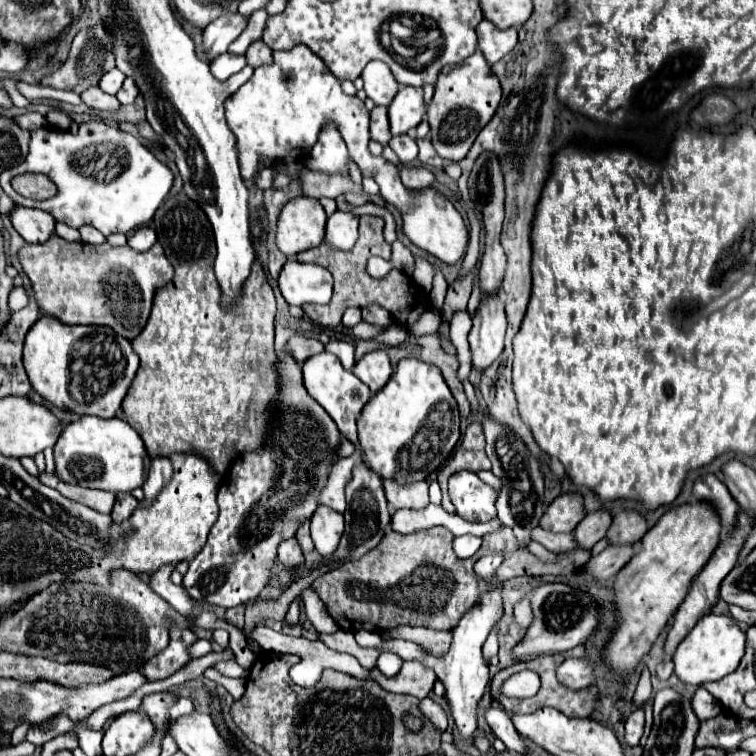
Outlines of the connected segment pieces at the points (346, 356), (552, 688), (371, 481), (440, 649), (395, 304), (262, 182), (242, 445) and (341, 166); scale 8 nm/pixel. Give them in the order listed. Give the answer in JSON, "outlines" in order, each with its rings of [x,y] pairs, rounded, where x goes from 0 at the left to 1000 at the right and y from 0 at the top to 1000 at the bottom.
{"outlines":[[[[438,450],[430,456],[430,463],[446,470],[456,488],[463,489],[468,484],[467,455],[455,450]]],[[[745,866],[742,869],[721,869],[718,874],[697,874],[697,877],[692,877],[692,885],[702,885],[702,888],[708,888],[713,896],[716,896],[716,911],[713,911],[713,917],[708,919],[708,922],[700,922],[700,925],[673,925],[673,922],[660,922],[657,925],[657,930],[663,930],[663,935],[665,938],[671,938],[673,943],[687,943],[687,946],[692,946],[692,943],[705,943],[705,940],[710,940],[710,938],[716,938],[716,935],[734,935],[734,938],[739,938],[739,940],[745,940],[750,948],[779,948],[784,940],[787,940],[787,930],[790,930],[790,925],[792,925],[792,914],[790,914],[790,909],[784,906],[784,909],[774,909],[774,911],[753,911],[753,909],[747,909],[747,906],[742,906],[739,901],[737,901],[737,896],[734,896],[734,888],[737,888],[737,882],[745,877]]],[[[475,612],[467,626],[464,636],[459,639],[459,676],[456,676],[456,705],[451,710],[451,718],[446,729],[438,734],[438,739],[454,739],[454,742],[467,742],[488,731],[493,724],[501,721],[501,716],[509,708],[509,700],[517,689],[515,673],[512,673],[512,660],[507,652],[507,636],[501,628],[491,626],[485,615]]],[[[525,829],[525,832],[517,832],[515,837],[530,845],[554,851],[560,858],[565,858],[575,869],[581,869],[581,864],[591,864],[597,853],[597,835],[575,835],[565,829]]],[[[480,284],[478,287],[475,316],[472,316],[470,327],[462,335],[451,335],[446,329],[438,329],[438,324],[433,324],[433,321],[425,321],[417,329],[406,329],[406,332],[396,335],[393,345],[419,348],[419,351],[435,356],[440,361],[440,369],[443,369],[440,396],[427,406],[403,403],[401,406],[403,417],[409,417],[417,427],[422,427],[427,433],[446,433],[451,427],[451,419],[454,419],[459,406],[483,406],[488,401],[499,401],[499,403],[509,406],[528,430],[536,430],[536,433],[546,430],[546,425],[552,425],[554,417],[560,414],[560,409],[565,409],[567,393],[560,385],[554,385],[554,380],[544,369],[538,369],[538,364],[533,358],[525,358],[525,356],[517,356],[504,369],[493,369],[485,361],[485,343],[491,337],[501,337],[507,343],[517,340],[517,324],[507,319],[507,290],[496,287],[496,284]]],[[[348,224],[348,226],[343,226],[343,229],[340,229],[340,237],[335,239],[337,247],[340,247],[340,250],[348,250],[348,253],[356,250],[356,247],[358,247],[361,231],[364,231],[361,224]]],[[[242,253],[221,263],[202,287],[210,321],[221,343],[231,353],[229,369],[205,385],[200,419],[192,435],[173,451],[187,475],[184,491],[163,528],[165,557],[187,575],[200,604],[226,602],[237,597],[263,599],[279,610],[287,626],[298,626],[311,602],[343,594],[356,562],[358,541],[366,533],[366,509],[361,480],[361,425],[364,425],[364,390],[353,374],[348,351],[337,335],[337,353],[332,366],[321,374],[321,393],[306,414],[295,414],[290,403],[290,374],[282,361],[282,303],[269,276],[253,266]]],[[[427,165],[422,184],[409,202],[406,221],[427,229],[456,229],[459,210],[462,202],[448,171],[443,171],[443,165]]]]}

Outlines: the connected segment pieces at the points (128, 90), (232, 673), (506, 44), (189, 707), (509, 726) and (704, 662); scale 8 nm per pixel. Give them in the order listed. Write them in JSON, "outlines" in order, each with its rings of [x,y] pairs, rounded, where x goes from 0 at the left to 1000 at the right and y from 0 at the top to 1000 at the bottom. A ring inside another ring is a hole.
{"outlines":[[[[168,102],[161,116],[157,119],[157,123],[152,126],[152,128],[160,134],[160,138],[168,139],[177,136],[184,126],[184,118],[181,118],[179,107],[176,107],[173,102]]],[[[292,874],[292,877],[284,880],[284,885],[292,888],[295,893],[300,893],[300,896],[316,896],[316,898],[324,898],[327,896],[327,888],[313,874],[300,874],[300,877]]],[[[642,25],[631,33],[631,46],[634,46],[634,65],[647,86],[665,78],[684,60],[684,38],[676,36],[663,41],[655,33],[649,33],[649,28]]],[[[239,922],[239,925],[231,927],[231,933],[226,935],[226,948],[229,948],[229,951],[237,951],[237,948],[242,948],[242,946],[247,946],[247,943],[255,943],[255,940],[258,940],[258,935],[255,935],[253,925]]],[[[649,933],[649,938],[644,940],[644,956],[649,962],[649,967],[671,985],[673,993],[681,996],[694,996],[697,993],[697,983],[694,978],[681,967],[676,948],[671,946],[671,940],[665,940],[660,933]]],[[[938,811],[925,819],[925,824],[909,837],[909,843],[893,858],[890,890],[898,896],[901,903],[925,909],[935,901],[951,901],[959,893],[970,890],[978,882],[983,864],[985,864],[985,837],[975,829],[975,821],[970,816]]]]}

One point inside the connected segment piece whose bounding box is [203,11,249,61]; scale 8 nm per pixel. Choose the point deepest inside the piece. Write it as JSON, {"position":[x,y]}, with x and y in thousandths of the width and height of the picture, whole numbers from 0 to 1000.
{"position":[294,42]}

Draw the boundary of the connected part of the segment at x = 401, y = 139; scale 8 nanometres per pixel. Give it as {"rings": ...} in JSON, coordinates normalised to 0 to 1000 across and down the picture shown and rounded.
{"rings":[[[528,179],[528,181],[520,181],[515,187],[515,194],[522,200],[522,205],[528,208],[530,216],[544,216],[552,210],[552,189],[549,184],[544,184],[541,179]]]}

